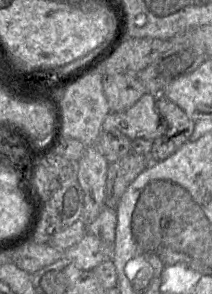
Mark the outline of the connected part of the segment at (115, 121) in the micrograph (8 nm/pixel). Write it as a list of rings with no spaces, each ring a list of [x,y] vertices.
[[[145,93],[132,107],[110,112],[103,121],[102,133],[122,133],[129,139],[155,140],[166,132],[166,122],[156,108],[157,96]]]

